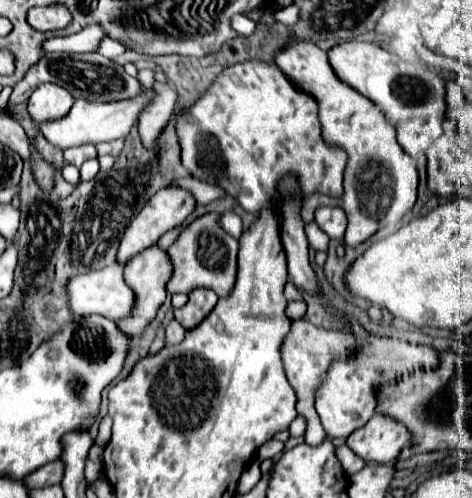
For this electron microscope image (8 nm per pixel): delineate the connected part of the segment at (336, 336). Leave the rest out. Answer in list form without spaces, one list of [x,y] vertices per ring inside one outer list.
[[[307,320],[291,322],[291,330],[281,344],[281,360],[283,360],[285,376],[297,394],[297,414],[303,416],[307,422],[307,428],[303,434],[307,444],[315,446],[325,438],[325,430],[313,406],[315,386],[319,386],[319,378],[323,378],[323,370],[327,368],[327,364],[331,364],[333,358],[349,358],[357,344],[359,340],[353,334],[347,334],[345,328],[317,328]]]

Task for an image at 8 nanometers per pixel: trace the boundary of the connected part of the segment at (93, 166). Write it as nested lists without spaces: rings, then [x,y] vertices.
[[[87,160],[81,166],[81,180],[91,180],[91,178],[97,176],[97,172],[99,172],[99,162],[97,160]]]

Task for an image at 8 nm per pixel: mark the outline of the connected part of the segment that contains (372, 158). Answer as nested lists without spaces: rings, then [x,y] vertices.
[[[291,42],[283,52],[275,56],[277,66],[291,76],[309,96],[317,100],[319,122],[323,140],[329,146],[347,152],[345,168],[345,194],[341,198],[327,198],[323,194],[309,194],[303,198],[301,218],[303,222],[313,220],[313,212],[319,206],[337,206],[347,214],[347,236],[345,244],[357,246],[371,238],[377,230],[389,222],[399,222],[417,200],[417,164],[401,150],[395,138],[395,126],[383,116],[383,112],[355,88],[339,82],[333,72],[327,52],[319,50],[313,42]]]

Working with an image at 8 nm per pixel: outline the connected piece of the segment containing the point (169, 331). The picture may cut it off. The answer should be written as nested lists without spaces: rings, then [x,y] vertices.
[[[169,322],[169,326],[165,328],[165,346],[177,346],[181,340],[185,338],[183,328],[177,322]]]

